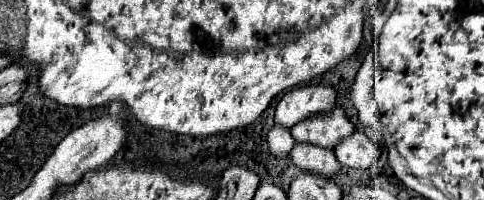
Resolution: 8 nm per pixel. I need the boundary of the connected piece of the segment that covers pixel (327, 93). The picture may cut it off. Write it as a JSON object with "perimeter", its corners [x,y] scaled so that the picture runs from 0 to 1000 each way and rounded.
{"perimeter":[[[638,420],[626,440],[605,440],[572,520],[568,610],[589,640],[601,640],[618,600],[684,550],[692,530],[692,490],[696,450],[688,430]]]}

